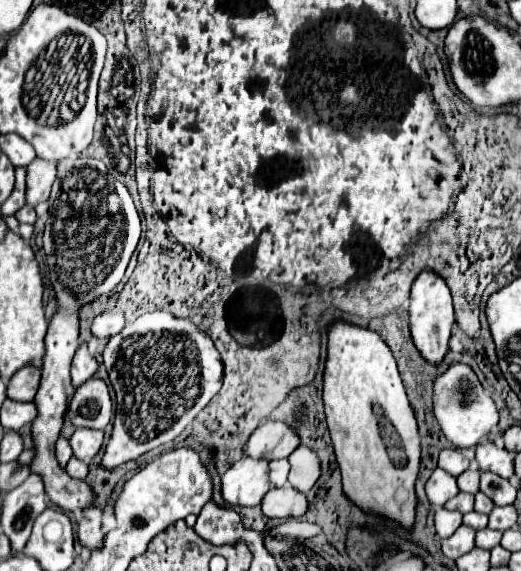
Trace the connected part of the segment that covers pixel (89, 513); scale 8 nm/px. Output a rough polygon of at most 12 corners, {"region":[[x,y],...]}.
{"region":[[84,509],[78,521],[78,541],[88,551],[102,547],[102,511]]}

